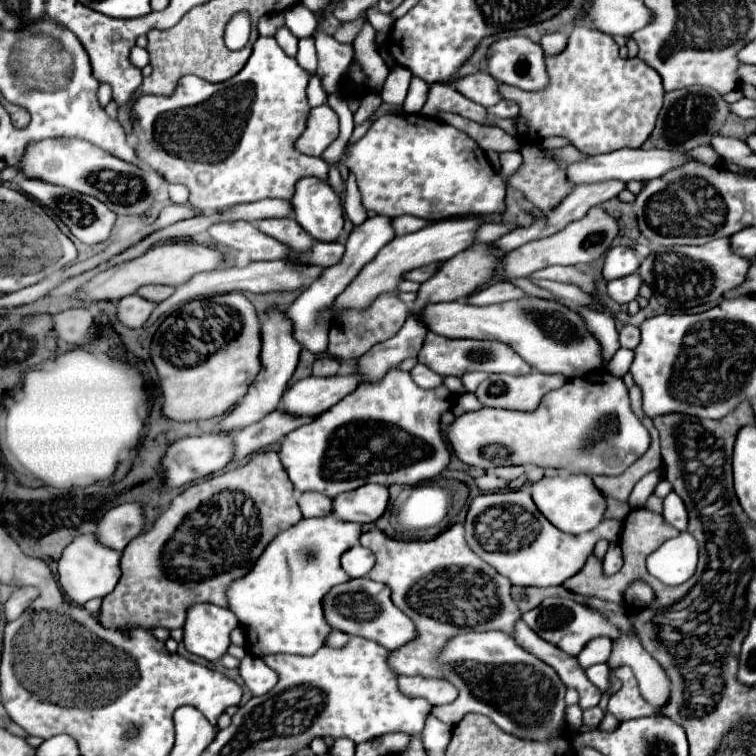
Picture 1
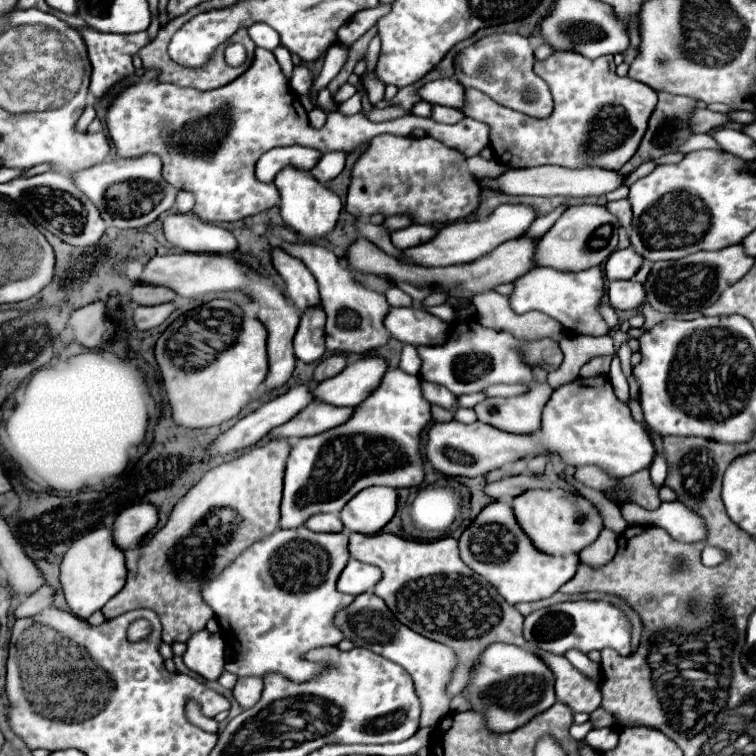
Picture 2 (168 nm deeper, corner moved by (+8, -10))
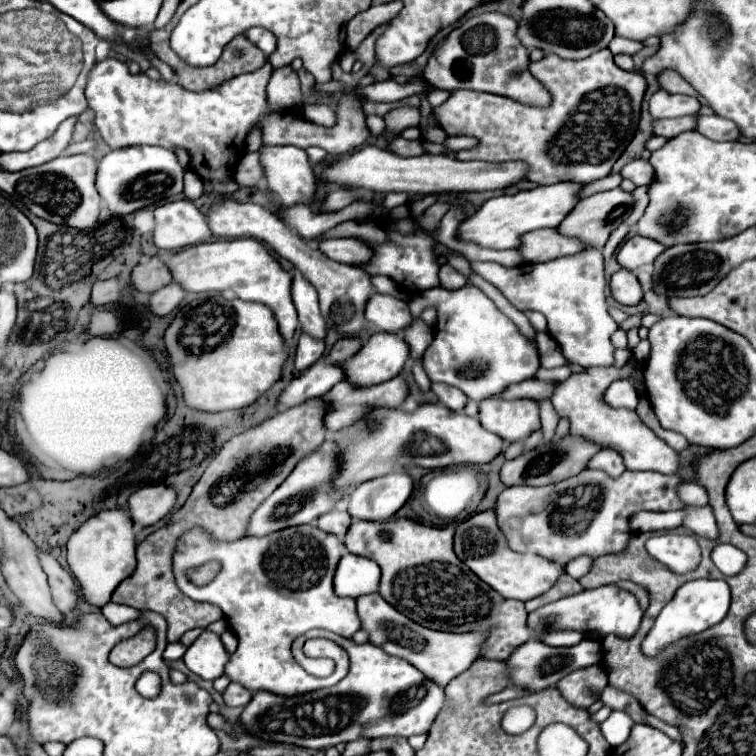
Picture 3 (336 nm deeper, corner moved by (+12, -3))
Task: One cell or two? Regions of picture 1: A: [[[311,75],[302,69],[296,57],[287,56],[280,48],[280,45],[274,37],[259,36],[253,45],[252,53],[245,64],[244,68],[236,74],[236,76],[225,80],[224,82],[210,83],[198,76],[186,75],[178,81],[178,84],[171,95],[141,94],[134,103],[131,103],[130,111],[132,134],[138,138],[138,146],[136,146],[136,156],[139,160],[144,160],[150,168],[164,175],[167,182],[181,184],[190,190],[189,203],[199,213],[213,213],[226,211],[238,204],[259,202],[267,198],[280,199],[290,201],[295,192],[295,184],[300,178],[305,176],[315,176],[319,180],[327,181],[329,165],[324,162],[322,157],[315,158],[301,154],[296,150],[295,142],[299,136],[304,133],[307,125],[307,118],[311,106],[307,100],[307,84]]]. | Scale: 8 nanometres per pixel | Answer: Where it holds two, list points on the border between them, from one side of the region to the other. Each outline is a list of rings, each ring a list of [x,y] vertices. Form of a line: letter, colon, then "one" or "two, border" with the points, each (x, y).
A: one

